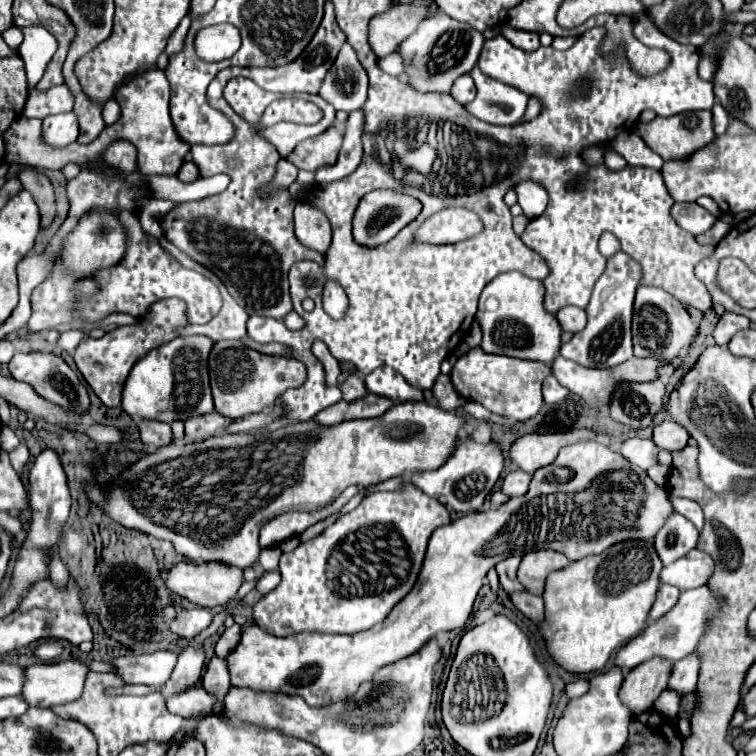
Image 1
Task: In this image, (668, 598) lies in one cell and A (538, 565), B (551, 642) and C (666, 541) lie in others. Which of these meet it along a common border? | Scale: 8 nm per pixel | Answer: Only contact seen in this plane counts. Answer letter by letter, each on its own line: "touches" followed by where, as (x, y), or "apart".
A: apart
B: touches (652, 604)
C: apart

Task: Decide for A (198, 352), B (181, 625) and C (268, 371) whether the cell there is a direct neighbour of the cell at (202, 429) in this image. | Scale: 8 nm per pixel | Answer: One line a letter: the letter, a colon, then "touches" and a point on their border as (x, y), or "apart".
A: touches (199, 415)
B: apart
C: touches (221, 414)

